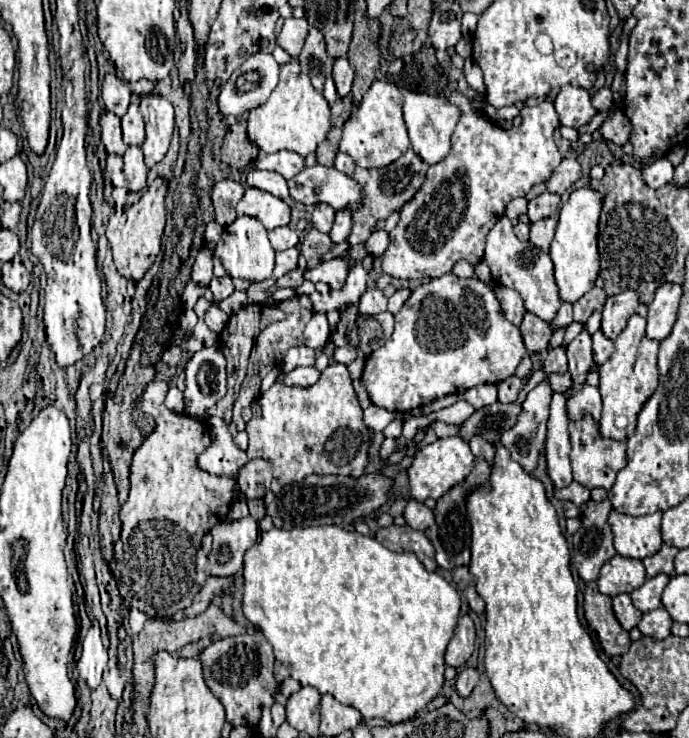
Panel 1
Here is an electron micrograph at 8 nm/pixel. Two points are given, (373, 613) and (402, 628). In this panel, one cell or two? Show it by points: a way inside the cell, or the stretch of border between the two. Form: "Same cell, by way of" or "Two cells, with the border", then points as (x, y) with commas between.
Same cell, by way of (386, 622)

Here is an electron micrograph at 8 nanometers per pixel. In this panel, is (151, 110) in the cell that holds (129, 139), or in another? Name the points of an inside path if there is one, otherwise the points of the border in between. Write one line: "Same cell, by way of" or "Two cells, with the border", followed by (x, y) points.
Two cells, with the border (139, 98), (139, 109), (142, 113), (145, 124), (145, 140), (141, 147)

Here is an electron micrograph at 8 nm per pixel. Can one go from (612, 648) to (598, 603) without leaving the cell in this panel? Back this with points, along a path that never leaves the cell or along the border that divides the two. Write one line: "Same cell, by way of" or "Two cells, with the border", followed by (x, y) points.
Same cell, by way of (612, 641), (607, 637)

